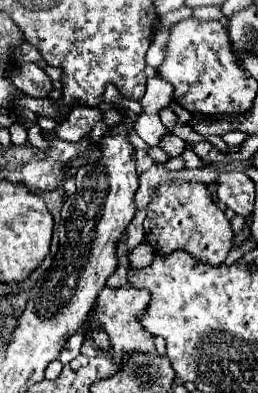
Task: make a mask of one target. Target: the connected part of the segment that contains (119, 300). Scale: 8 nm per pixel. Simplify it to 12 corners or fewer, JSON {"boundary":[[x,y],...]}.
{"boundary":[[132,286],[100,290],[80,354],[106,352],[92,340],[102,328],[110,356],[154,354],[140,326],[148,292]]}

